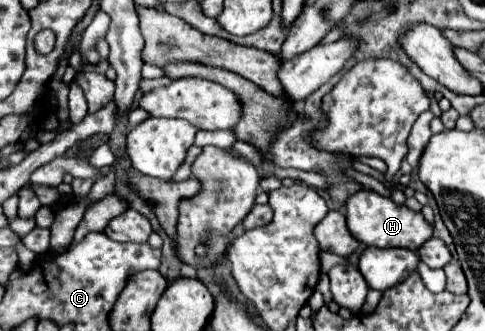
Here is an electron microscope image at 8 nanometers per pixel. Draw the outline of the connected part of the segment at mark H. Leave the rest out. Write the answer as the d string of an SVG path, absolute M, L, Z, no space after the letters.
M359 190L345 202L347 228L359 242L377 248L409 248L417 250L425 240L431 238L433 228L427 224L421 212L413 212L407 206L395 204L391 198L385 198L373 190Z

